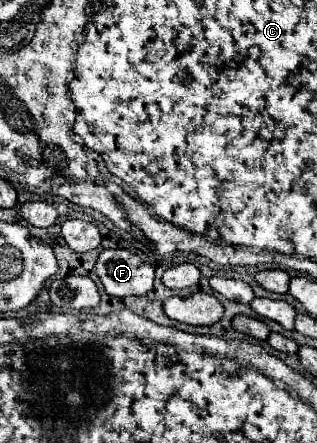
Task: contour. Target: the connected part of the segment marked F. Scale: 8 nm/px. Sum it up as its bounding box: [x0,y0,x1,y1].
[96,249,154,299]

